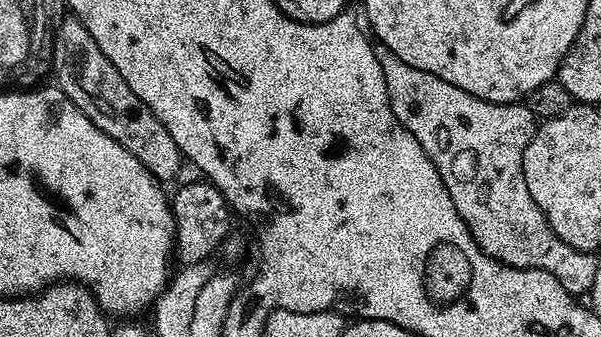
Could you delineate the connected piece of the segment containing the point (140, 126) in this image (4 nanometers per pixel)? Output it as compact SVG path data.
M68 18L57 24L53 35L54 48L51 54L51 67L53 76L59 79L56 80L58 87L62 88L63 93L90 118L93 126L97 126L105 134L109 134L109 138L121 142L121 146L125 146L125 150L129 150L129 154L133 154L133 158L137 158L137 162L141 162L141 166L145 166L145 170L149 170L149 174L153 174L156 180L160 182L174 181L179 167L185 161L177 142L173 142L173 138L169 138L169 130L165 130L165 126L161 126L159 119L152 114L151 108L145 106L141 102L141 98L137 98L137 94L133 94L133 90L129 90L129 82L125 82L125 78L121 78L121 74L117 74L117 66L113 66L113 62L109 62L109 58L105 58L105 54L101 54L101 46L97 46L97 42L93 42L93 34L89 34L89 30L85 30L85 26L79 20Z

